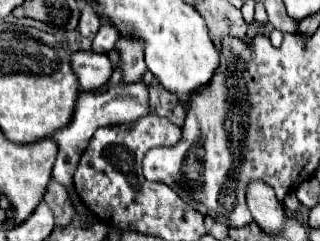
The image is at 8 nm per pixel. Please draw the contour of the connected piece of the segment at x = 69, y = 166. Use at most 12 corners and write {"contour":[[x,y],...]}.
{"contour":[[114,84],[82,92],[58,142],[54,180],[74,186],[74,172],[102,126],[150,114],[148,88]]}

